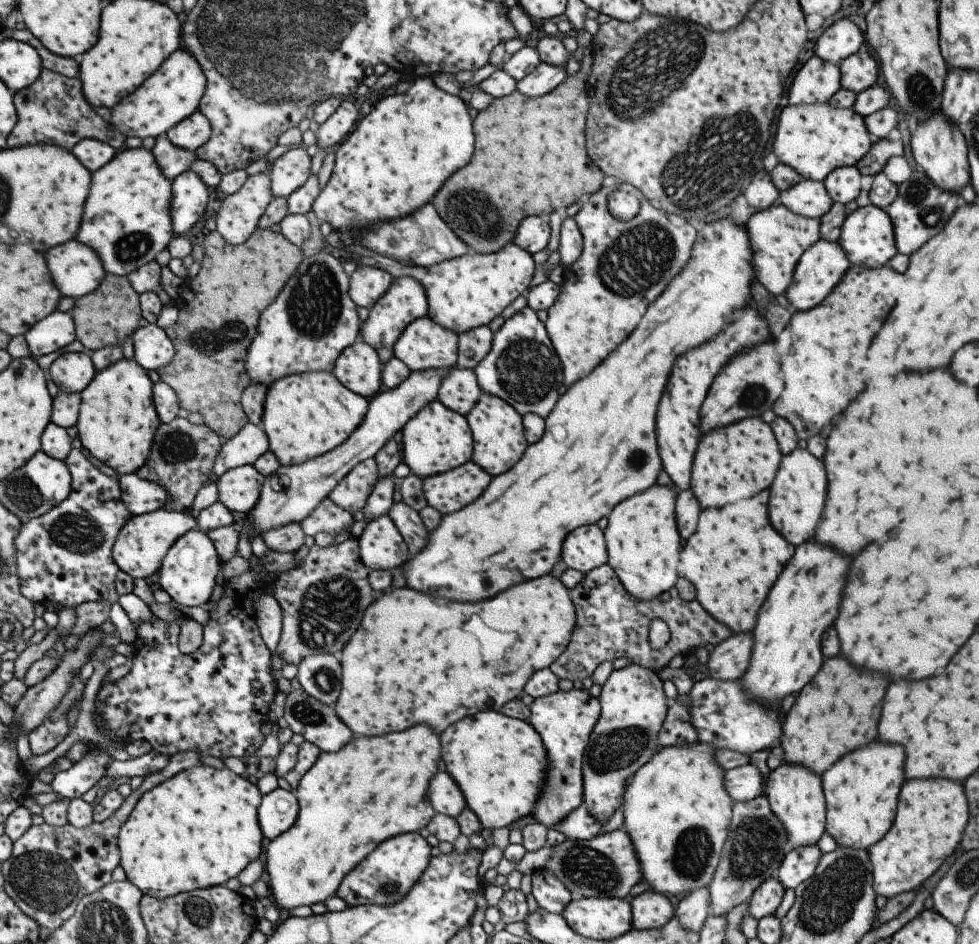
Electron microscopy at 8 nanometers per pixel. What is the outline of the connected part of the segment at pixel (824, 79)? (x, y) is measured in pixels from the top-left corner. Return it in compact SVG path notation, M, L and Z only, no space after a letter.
M813 56L795 72L788 104L825 103L841 87L838 65Z

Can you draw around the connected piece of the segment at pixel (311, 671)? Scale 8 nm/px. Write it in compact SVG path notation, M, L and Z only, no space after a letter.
M314 654L300 660L296 678L309 696L331 707L340 691L340 664L331 654Z

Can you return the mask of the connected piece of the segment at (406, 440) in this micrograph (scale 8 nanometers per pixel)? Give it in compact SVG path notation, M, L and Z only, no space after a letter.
M431 401L420 408L399 430L398 443L401 462L407 465L410 472L420 479L431 475L441 474L457 468L470 460L472 455L473 439L464 416L445 408L439 401Z

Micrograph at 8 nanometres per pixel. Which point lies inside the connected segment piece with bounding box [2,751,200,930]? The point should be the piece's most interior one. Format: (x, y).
(52, 869)

